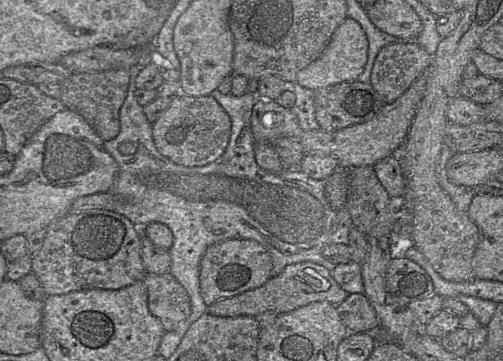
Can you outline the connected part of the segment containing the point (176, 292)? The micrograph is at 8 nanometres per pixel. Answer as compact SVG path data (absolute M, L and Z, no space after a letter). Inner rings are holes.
M145 273L149 312L170 332L186 320L191 313L190 297L171 273L162 275Z

